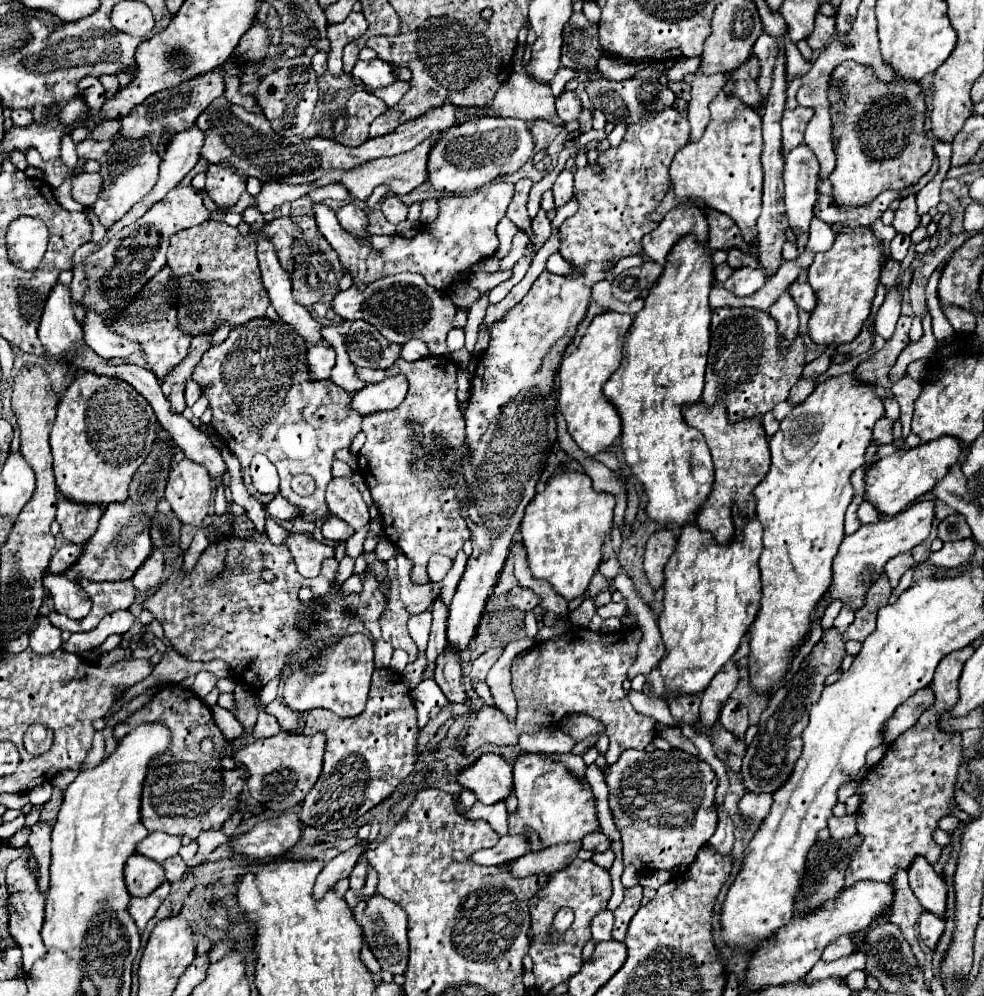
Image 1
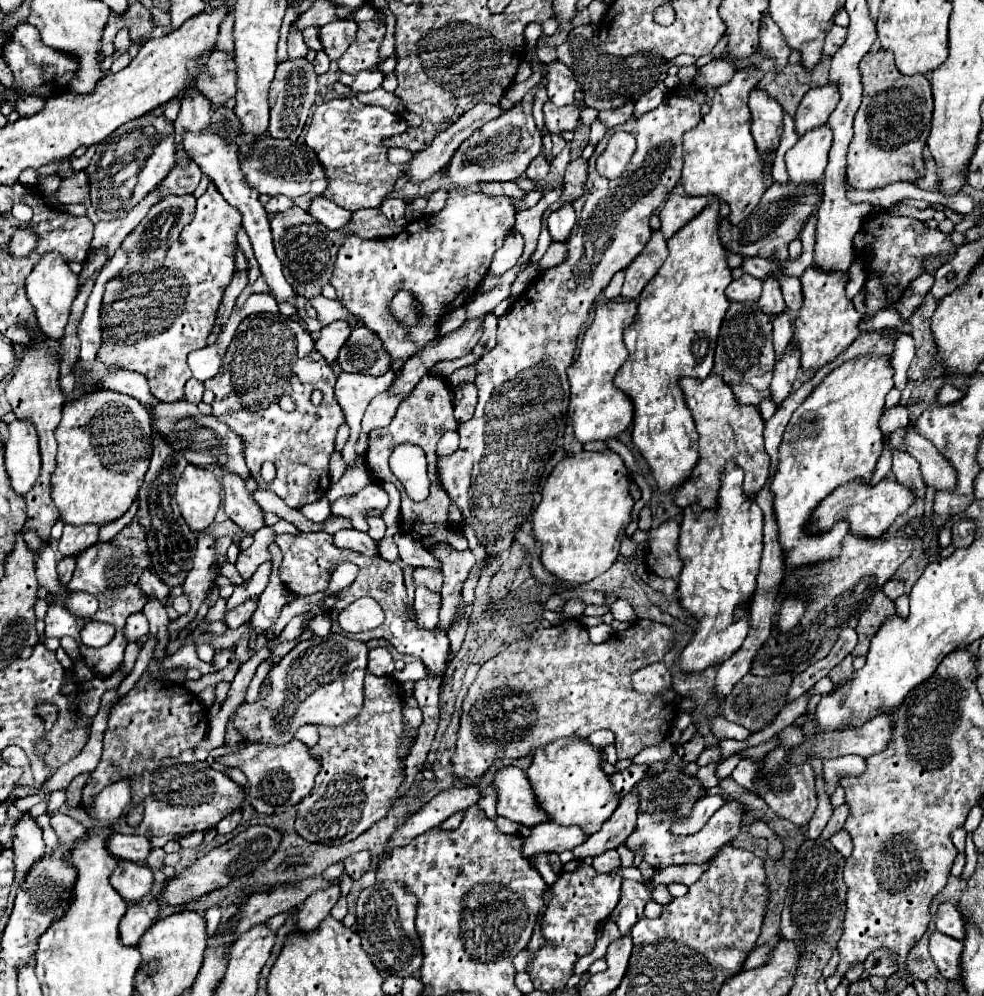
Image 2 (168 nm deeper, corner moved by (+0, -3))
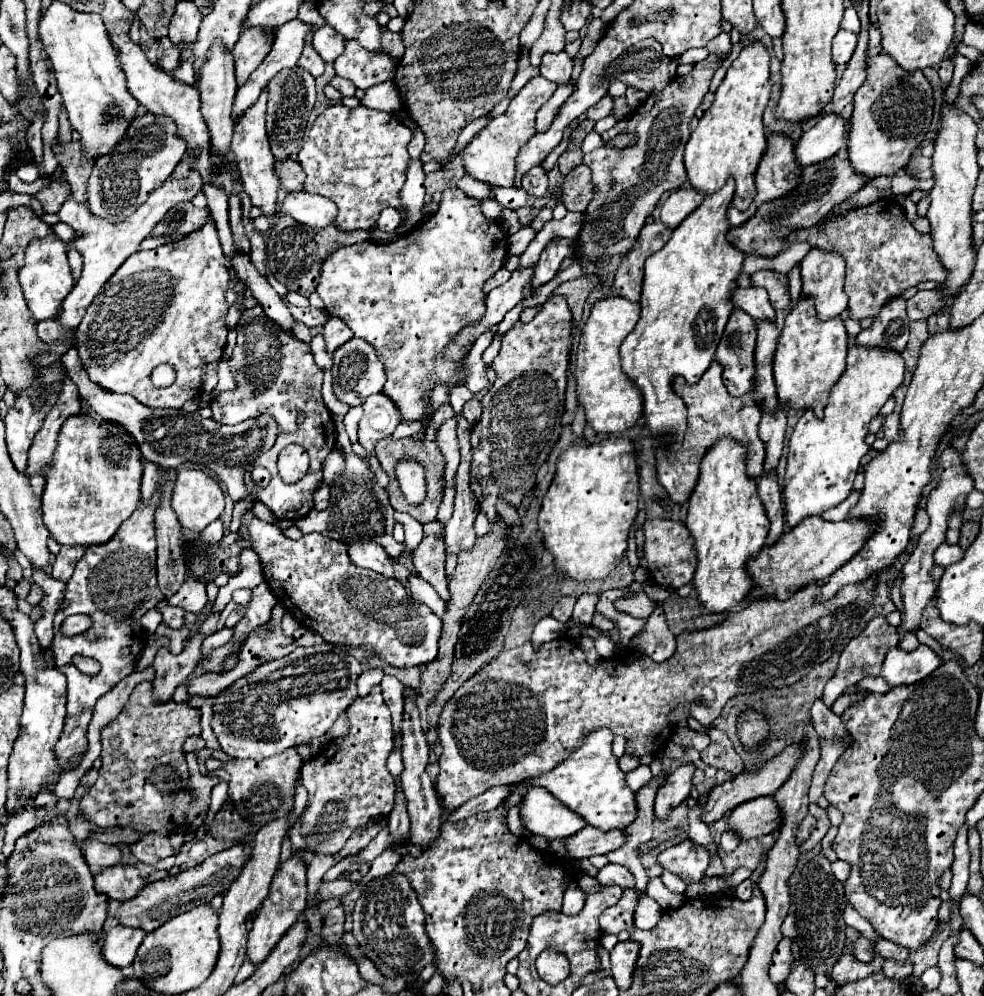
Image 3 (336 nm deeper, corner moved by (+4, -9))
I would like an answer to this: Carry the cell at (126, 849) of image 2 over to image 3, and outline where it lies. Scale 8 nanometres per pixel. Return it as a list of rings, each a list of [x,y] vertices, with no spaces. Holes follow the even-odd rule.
[[[88,841],[82,845],[82,855],[90,867],[112,867],[122,861],[122,853],[116,845],[102,841]]]

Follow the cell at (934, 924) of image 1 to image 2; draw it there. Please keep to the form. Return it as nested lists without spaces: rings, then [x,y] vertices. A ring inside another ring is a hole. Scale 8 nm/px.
[[[934,931],[928,939],[928,945],[930,945],[930,955],[938,965],[940,973],[946,979],[958,979],[958,955],[962,953],[962,943],[954,937]]]

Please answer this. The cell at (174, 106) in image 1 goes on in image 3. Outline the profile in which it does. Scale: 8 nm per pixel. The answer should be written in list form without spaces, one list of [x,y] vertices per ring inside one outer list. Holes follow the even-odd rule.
[[[246,29],[240,33],[240,39],[232,49],[238,85],[242,85],[242,81],[246,81],[246,77],[266,59],[272,49],[274,35],[276,29]]]

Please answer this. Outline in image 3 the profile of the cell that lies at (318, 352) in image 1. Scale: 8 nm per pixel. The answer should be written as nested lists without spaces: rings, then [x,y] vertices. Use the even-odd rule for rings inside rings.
[[[330,317],[328,323],[324,325],[324,339],[326,339],[326,349],[328,353],[334,353],[342,343],[350,341],[354,335],[352,331],[346,327],[344,321],[340,321],[338,317]]]

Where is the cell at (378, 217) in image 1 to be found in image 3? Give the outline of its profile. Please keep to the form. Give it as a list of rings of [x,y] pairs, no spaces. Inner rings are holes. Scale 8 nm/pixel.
[[[276,217],[272,229],[268,231],[266,239],[266,265],[274,273],[274,277],[288,289],[298,291],[304,297],[310,297],[316,291],[318,285],[318,269],[322,261],[338,247],[370,241],[370,231],[358,231],[358,233],[342,233],[334,225],[328,225],[324,229],[312,229],[306,225],[298,225],[292,217]]]

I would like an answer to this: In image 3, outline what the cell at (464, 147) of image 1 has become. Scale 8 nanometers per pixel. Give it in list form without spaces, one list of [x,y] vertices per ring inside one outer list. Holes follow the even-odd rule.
[[[538,75],[530,79],[520,93],[510,101],[508,111],[496,119],[492,119],[462,151],[462,163],[468,175],[478,181],[484,181],[492,187],[512,187],[514,183],[514,169],[516,169],[516,155],[518,149],[536,133],[536,113],[538,109],[554,95],[556,83],[548,81],[546,77]]]

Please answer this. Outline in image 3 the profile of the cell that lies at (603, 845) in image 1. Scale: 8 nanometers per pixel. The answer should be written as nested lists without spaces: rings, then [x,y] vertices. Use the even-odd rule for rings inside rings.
[[[606,865],[604,869],[598,871],[596,879],[602,883],[602,885],[620,885],[622,889],[634,889],[636,887],[636,881],[634,881],[634,875],[624,867],[624,865]]]

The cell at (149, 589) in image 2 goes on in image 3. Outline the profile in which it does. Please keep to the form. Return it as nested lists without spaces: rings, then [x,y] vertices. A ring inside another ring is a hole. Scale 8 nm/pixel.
[[[166,601],[158,603],[158,609],[164,617],[164,623],[170,627],[170,629],[180,629],[184,625],[184,611],[178,609],[178,607],[168,607]]]

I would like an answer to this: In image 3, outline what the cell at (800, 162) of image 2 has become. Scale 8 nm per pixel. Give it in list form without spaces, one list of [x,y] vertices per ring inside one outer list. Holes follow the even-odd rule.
[[[836,113],[822,115],[820,121],[808,129],[796,143],[796,159],[802,167],[814,165],[836,155],[848,139],[850,123]]]

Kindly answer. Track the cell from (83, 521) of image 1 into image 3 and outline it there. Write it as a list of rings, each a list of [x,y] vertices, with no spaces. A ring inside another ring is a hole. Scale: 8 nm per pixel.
[[[62,547],[60,549],[60,553],[56,555],[56,561],[54,561],[54,565],[52,565],[52,577],[54,579],[58,579],[58,581],[62,581],[62,583],[68,583],[68,579],[72,577],[72,573],[74,573],[74,565],[78,563],[78,559],[82,557],[82,553],[84,553],[86,549],[82,549],[82,547]]]

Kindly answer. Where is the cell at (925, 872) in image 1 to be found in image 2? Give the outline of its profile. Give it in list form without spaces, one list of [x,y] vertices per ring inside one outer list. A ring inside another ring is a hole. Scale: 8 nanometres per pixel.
[[[944,901],[938,905],[938,911],[936,911],[936,929],[944,935],[950,935],[954,939],[964,939],[966,931],[964,931],[964,919],[958,911],[958,907],[950,901]]]

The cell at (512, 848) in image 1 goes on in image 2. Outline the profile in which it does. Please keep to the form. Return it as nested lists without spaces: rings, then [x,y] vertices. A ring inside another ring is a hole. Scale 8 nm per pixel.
[[[538,823],[532,827],[532,833],[524,837],[522,843],[522,855],[532,857],[542,851],[554,851],[562,853],[568,849],[574,849],[586,839],[584,831],[580,827],[562,827],[554,823]]]

